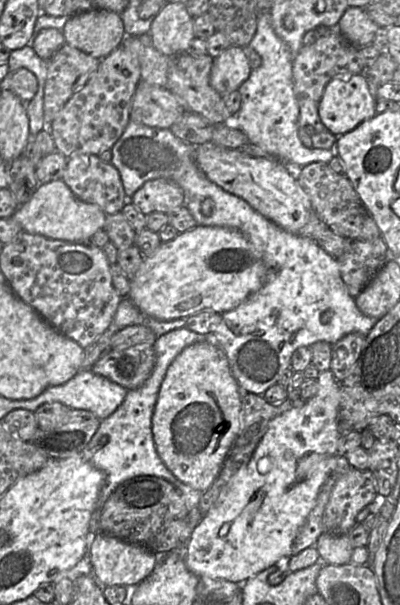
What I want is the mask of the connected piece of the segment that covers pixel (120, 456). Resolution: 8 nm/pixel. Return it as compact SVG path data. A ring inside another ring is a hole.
M153 375L141 388L128 390L123 403L109 417L100 421L95 433L100 434L100 437L106 435L108 437L107 444L96 451L87 449L86 445L81 454L105 475L105 483L96 505L100 505L101 512L105 501L120 484L137 476L156 476L167 480L182 493L189 510L190 529L193 531L203 517L199 510L199 501L202 492L180 481L166 467L156 451L153 440L152 415L161 384L158 382L158 377L156 378Z

